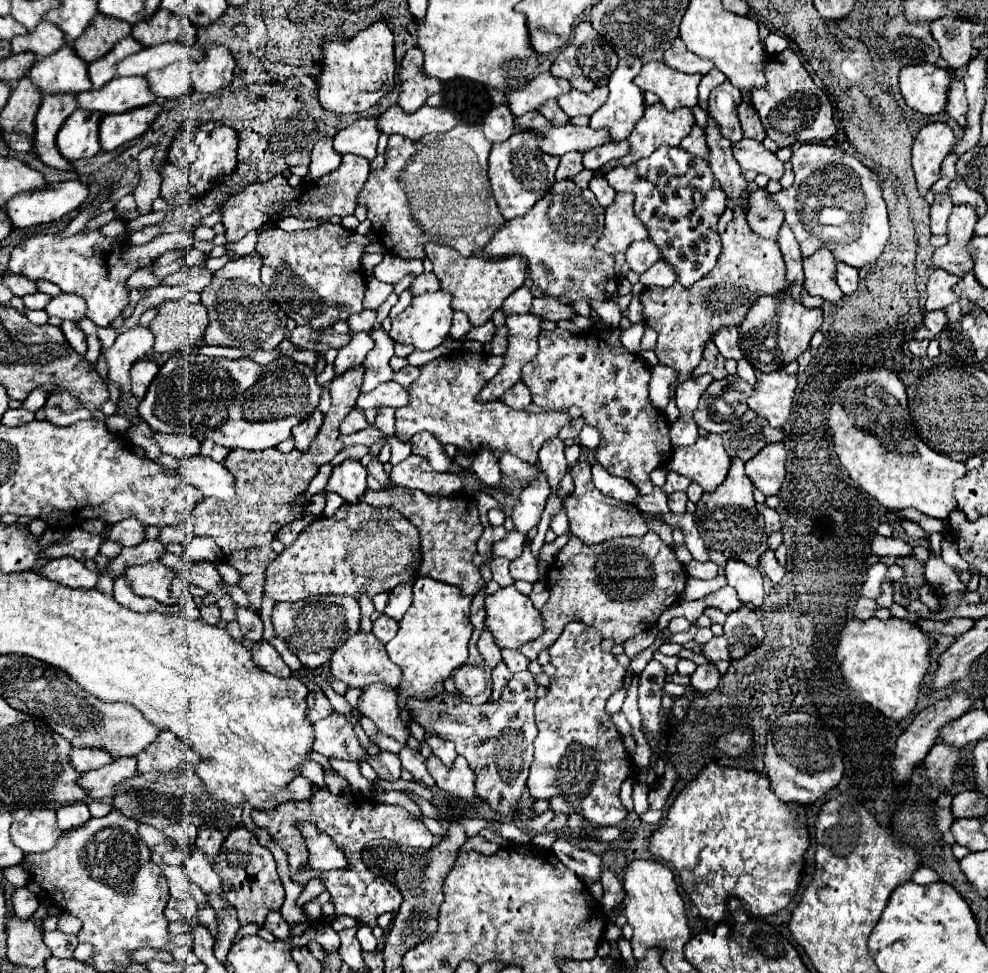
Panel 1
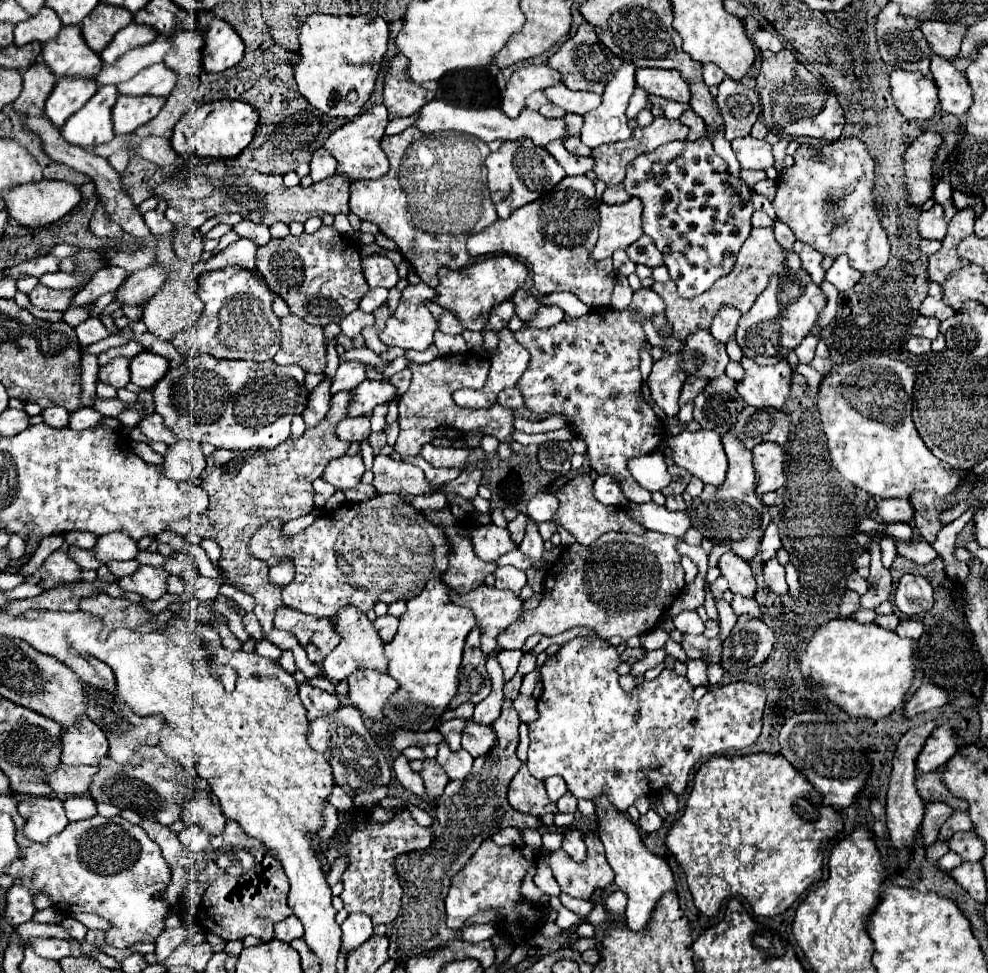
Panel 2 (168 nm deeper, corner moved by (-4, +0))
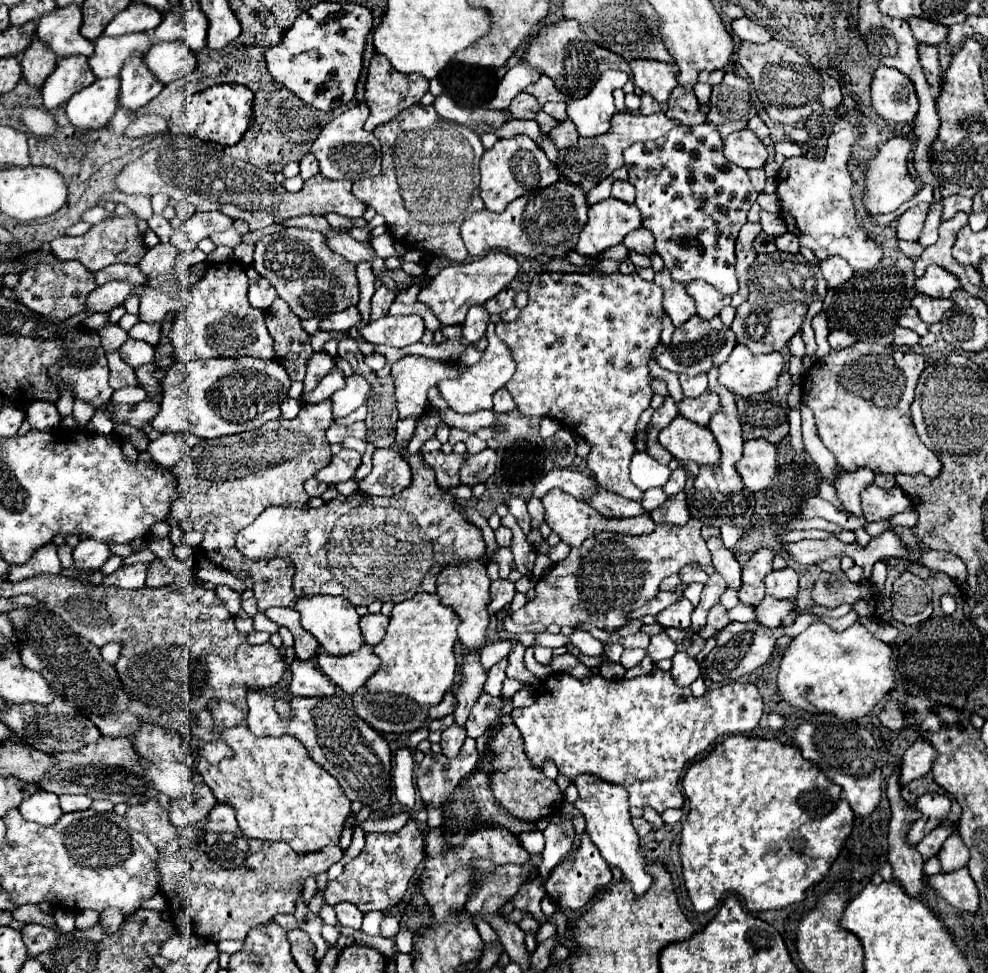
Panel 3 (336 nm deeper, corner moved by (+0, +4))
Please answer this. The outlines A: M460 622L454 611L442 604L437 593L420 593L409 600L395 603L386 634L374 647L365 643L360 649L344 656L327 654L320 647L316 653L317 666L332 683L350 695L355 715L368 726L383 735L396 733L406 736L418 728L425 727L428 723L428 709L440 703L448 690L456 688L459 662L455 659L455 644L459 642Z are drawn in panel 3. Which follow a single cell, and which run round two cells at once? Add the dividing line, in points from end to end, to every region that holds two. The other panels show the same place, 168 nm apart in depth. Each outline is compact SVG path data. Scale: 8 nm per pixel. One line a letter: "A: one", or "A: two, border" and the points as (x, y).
A: two, border (373, 647), (372, 650), (381, 663), (378, 669), (350, 695)

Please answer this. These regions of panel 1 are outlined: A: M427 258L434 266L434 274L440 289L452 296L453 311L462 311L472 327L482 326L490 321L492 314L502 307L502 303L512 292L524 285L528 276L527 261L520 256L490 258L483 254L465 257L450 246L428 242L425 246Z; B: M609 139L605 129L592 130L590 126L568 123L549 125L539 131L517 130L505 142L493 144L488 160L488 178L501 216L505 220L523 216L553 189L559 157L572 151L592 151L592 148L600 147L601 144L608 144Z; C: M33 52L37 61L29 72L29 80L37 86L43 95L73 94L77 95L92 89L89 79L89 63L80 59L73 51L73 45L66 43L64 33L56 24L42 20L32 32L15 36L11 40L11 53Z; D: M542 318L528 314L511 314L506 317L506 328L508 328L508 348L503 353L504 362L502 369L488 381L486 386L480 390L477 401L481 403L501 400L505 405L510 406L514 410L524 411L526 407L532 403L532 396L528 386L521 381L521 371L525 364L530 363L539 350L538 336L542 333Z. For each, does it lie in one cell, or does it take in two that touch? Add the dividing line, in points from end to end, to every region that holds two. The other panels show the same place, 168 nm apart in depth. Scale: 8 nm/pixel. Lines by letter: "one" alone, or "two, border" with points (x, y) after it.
A: one
B: two, border (537, 131), (536, 134), (540, 138), (539, 148), (543, 152), (558, 157)
C: two, border (67, 43), (64, 43), (50, 55), (37, 59)
D: two, border (520, 381), (516, 381), (499, 399)

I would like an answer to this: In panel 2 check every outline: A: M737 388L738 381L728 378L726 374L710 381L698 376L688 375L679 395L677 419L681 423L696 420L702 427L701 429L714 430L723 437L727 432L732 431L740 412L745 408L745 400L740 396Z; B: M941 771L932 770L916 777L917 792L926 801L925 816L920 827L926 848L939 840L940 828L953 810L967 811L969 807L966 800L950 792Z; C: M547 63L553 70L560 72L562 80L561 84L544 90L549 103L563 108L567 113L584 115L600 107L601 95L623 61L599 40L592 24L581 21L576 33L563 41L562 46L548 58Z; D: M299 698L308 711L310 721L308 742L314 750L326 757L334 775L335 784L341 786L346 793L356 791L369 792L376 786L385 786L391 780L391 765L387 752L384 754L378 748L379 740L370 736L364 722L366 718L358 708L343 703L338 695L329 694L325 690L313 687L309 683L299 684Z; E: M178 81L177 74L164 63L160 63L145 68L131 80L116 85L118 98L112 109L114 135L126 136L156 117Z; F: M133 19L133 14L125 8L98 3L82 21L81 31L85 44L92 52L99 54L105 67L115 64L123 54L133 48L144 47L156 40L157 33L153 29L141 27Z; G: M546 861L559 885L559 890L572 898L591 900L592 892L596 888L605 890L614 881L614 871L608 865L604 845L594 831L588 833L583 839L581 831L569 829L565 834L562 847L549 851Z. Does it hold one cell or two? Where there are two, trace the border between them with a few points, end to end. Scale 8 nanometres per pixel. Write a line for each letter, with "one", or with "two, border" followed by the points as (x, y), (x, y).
A: two, border (709, 381), (693, 400), (693, 419)
B: two, border (926, 802), (931, 800), (944, 801), (953, 809)
C: two, border (562, 83), (572, 90), (589, 90), (601, 94)
D: two, border (343, 703), (331, 714), (316, 717), (310, 721)
E: two, border (118, 95), (134, 95), (137, 97), (139, 95), (157, 95), (165, 98)
F: two, border (132, 21), (115, 35), (100, 54)
G: two, border (584, 839), (586, 857), (582, 862), (576, 862), (560, 847)

